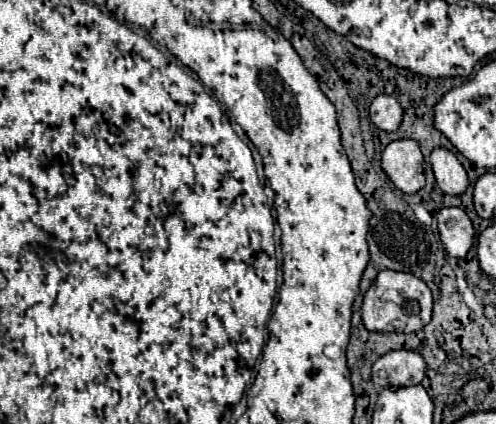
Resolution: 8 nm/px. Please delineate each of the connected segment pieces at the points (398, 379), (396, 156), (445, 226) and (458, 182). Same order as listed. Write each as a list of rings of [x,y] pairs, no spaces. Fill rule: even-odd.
[[[389,351],[373,365],[373,383],[381,387],[417,385],[425,377],[425,359],[417,351]]]
[[[397,139],[391,141],[381,159],[383,171],[403,193],[415,193],[425,185],[423,173],[423,155],[419,149],[419,141],[415,139]]]
[[[443,207],[437,213],[437,223],[445,251],[457,259],[463,259],[471,249],[475,237],[473,223],[467,213],[459,207]]]
[[[435,147],[431,153],[431,165],[433,165],[437,185],[445,193],[461,195],[467,189],[467,185],[469,185],[467,171],[463,169],[463,165],[455,157],[455,153],[451,153],[445,147]]]

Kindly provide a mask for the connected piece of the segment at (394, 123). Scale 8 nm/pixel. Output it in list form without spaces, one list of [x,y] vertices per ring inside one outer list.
[[[381,93],[373,99],[371,109],[369,109],[369,117],[379,129],[395,131],[401,125],[403,107],[399,105],[399,101],[395,97]]]

